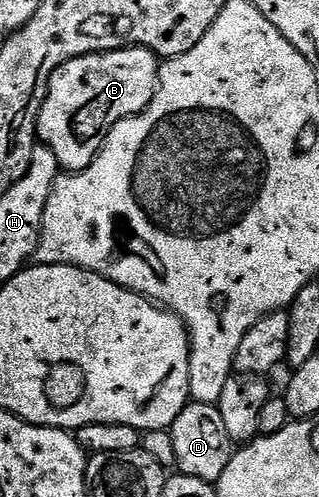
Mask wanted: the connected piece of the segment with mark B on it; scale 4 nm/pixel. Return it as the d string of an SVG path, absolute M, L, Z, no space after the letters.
M135 47L133 49L110 49L106 53L89 53L83 57L72 59L68 63L64 63L50 77L50 86L46 88L46 98L38 112L38 131L37 140L50 148L52 155L56 155L59 170L65 171L67 174L79 173L84 171L92 163L92 159L96 159L96 155L102 150L102 145L106 142L106 136L112 131L112 127L116 127L116 123L120 123L125 117L134 117L138 113L142 113L148 107L148 103L152 103L154 92L158 90L158 66L160 59L150 49Z

